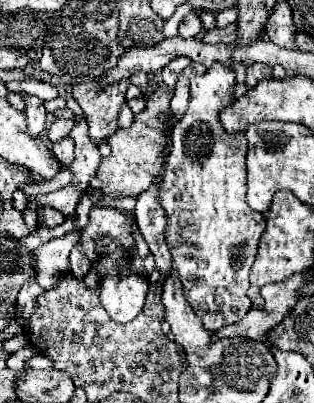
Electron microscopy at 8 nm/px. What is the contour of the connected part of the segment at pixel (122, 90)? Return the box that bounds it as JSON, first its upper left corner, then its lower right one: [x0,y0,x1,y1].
[72,81,130,143]

